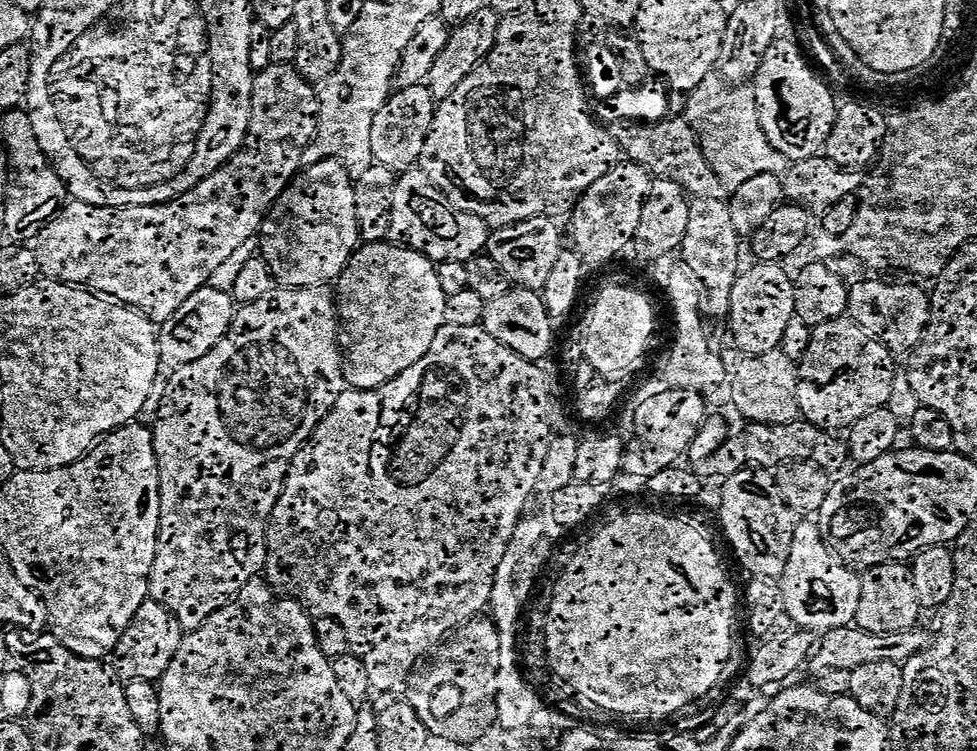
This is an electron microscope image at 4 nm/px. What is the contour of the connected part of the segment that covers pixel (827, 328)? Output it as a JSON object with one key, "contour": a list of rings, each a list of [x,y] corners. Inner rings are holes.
{"contour":[[[845,314],[836,320],[826,322],[812,329],[810,350],[798,362],[800,381],[798,382],[798,406],[800,415],[807,423],[825,430],[847,430],[858,418],[866,418],[870,410],[885,407],[890,398],[890,390],[894,390],[894,378],[898,371],[897,357],[885,344],[878,342],[862,326],[853,322],[852,317]]]}

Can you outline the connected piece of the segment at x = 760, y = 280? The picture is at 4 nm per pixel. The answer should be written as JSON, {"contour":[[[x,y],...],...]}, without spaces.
{"contour":[[[756,262],[753,265],[753,268],[745,267],[736,277],[730,313],[732,336],[745,357],[777,351],[786,325],[790,323],[790,318],[796,316],[796,285],[793,277],[788,277],[776,262]]]}

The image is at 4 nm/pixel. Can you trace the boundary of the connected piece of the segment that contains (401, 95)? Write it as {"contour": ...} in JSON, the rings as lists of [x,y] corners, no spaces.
{"contour":[[[427,83],[393,91],[382,110],[374,114],[374,126],[370,126],[370,150],[373,161],[398,174],[417,167],[422,146],[426,146],[426,138],[432,129],[437,107],[438,102],[430,94]]]}

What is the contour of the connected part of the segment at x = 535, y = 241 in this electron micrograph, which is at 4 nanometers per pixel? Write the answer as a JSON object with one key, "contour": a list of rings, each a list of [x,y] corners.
{"contour":[[[550,216],[530,218],[526,222],[511,224],[505,228],[495,229],[488,237],[486,254],[506,270],[513,285],[540,292],[550,282],[550,274],[558,263],[558,258],[566,251],[566,236],[560,233],[557,221]]]}

